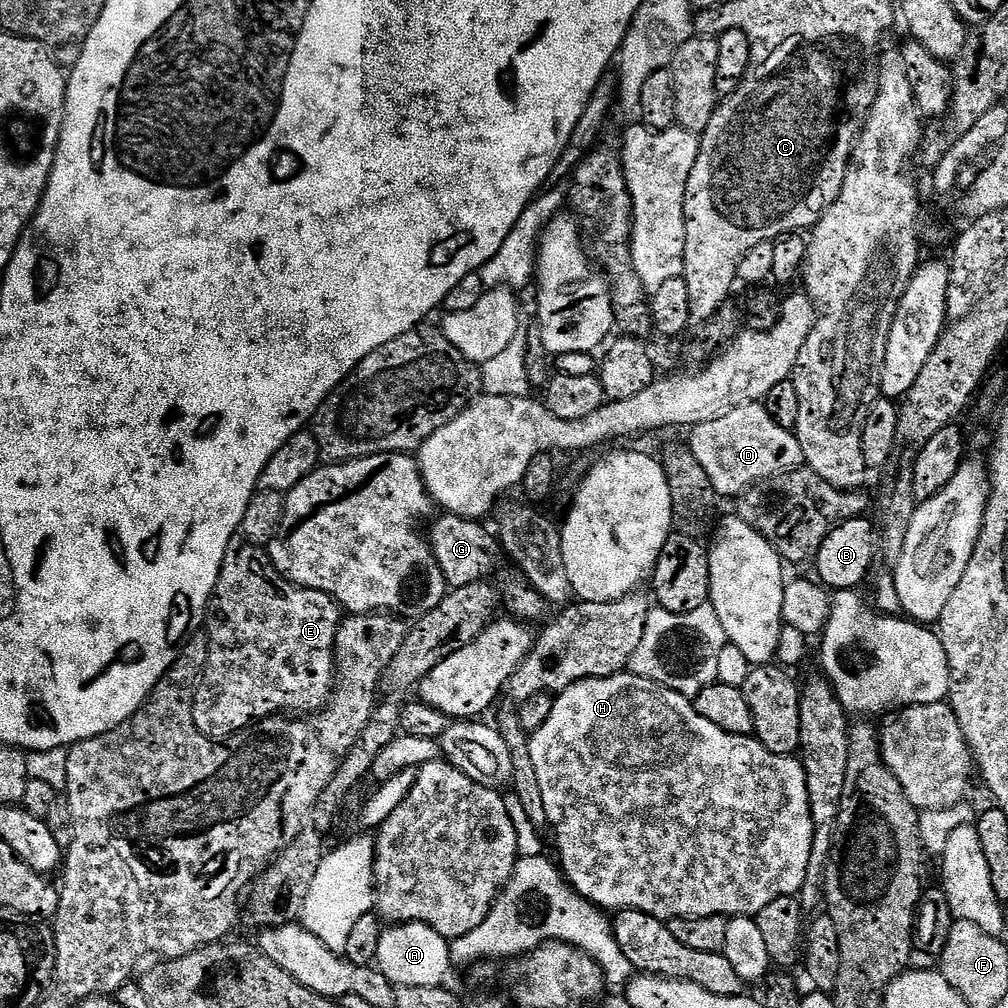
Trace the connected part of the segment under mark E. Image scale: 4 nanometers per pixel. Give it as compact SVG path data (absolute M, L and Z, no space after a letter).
M233 542L228 546L228 553L220 571L220 577L212 591L212 602L208 605L206 629L208 628L208 644L206 643L206 663L202 669L202 683L196 689L194 702L194 722L202 734L212 740L223 741L231 738L253 724L267 720L277 714L315 714L321 708L328 707L334 691L334 653L336 650L336 635L342 623L342 609L331 596L324 592L316 592L313 588L299 588L291 584L274 566L271 556L263 547L247 542Z

